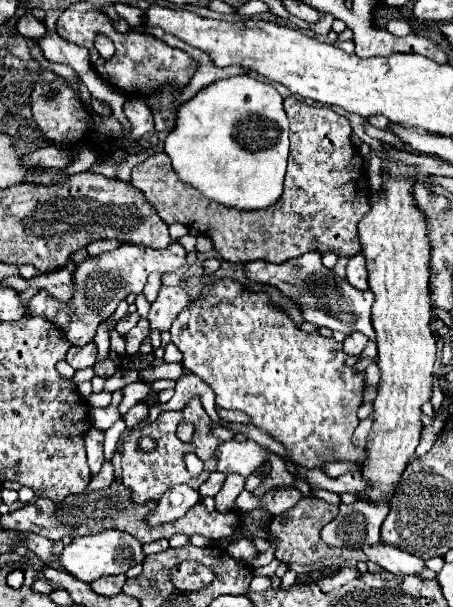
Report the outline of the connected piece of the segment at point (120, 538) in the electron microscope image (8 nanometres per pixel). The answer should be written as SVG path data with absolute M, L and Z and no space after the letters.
M106 530L94 536L82 536L82 538L74 538L68 546L64 546L62 554L60 554L60 566L72 574L74 578L82 580L82 582L94 582L102 576L110 576L110 574L122 574L128 572L128 568L142 564L144 562L144 552L142 552L142 544L124 532L118 530Z

